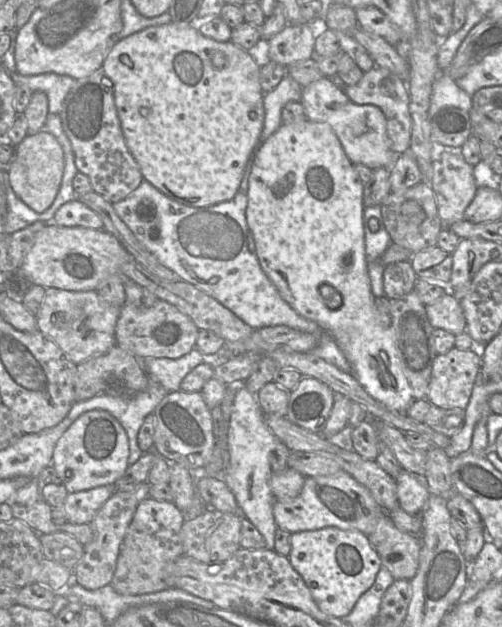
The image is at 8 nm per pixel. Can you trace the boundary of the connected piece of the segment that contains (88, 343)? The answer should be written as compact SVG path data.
M46 288L38 314L37 327L52 339L75 364L107 353L116 345L115 329L120 307L105 301L96 290L68 291Z

